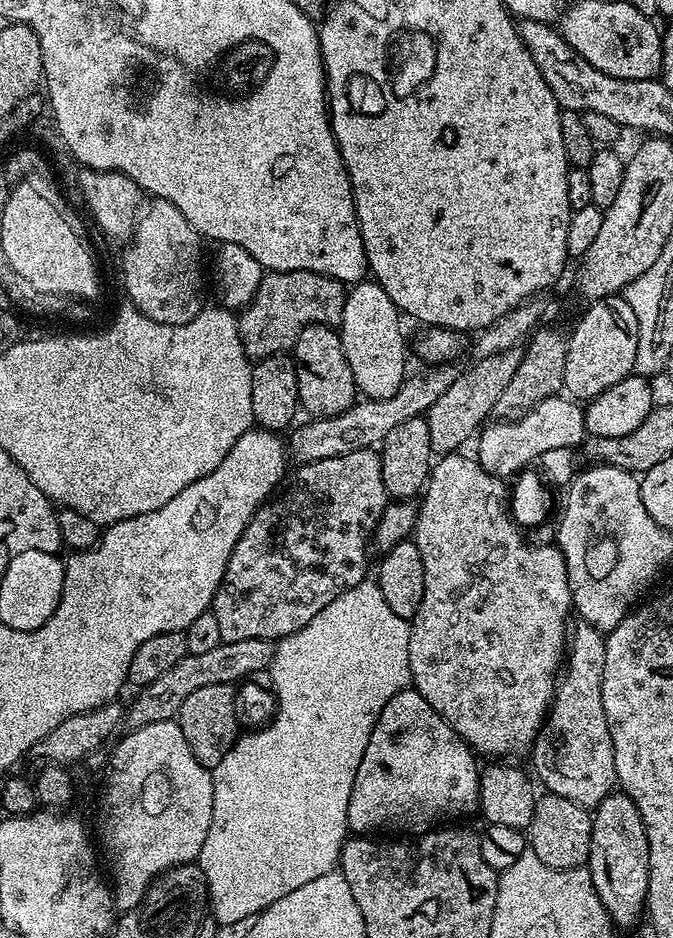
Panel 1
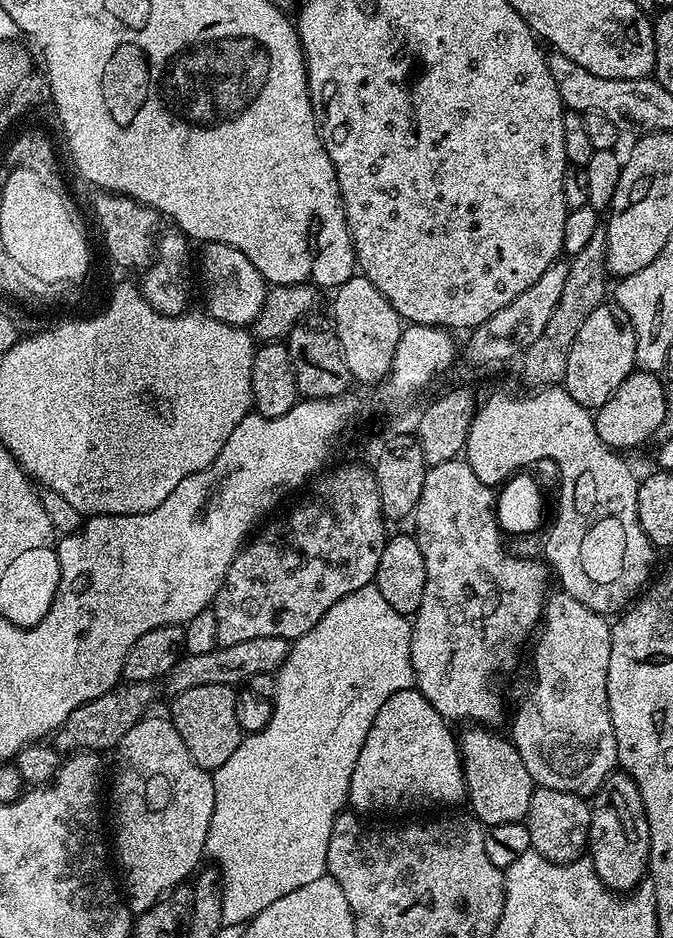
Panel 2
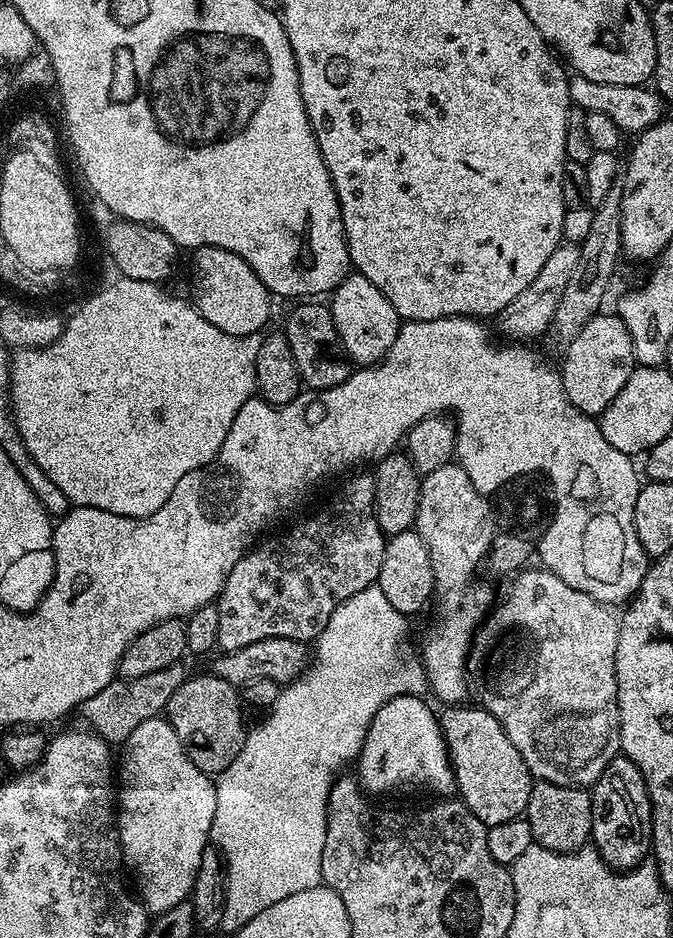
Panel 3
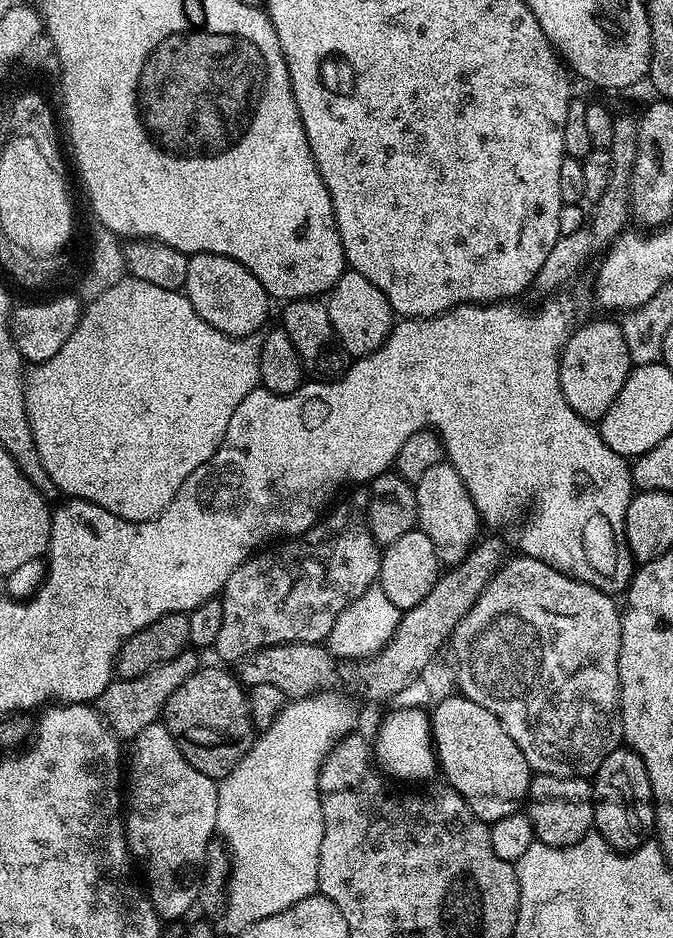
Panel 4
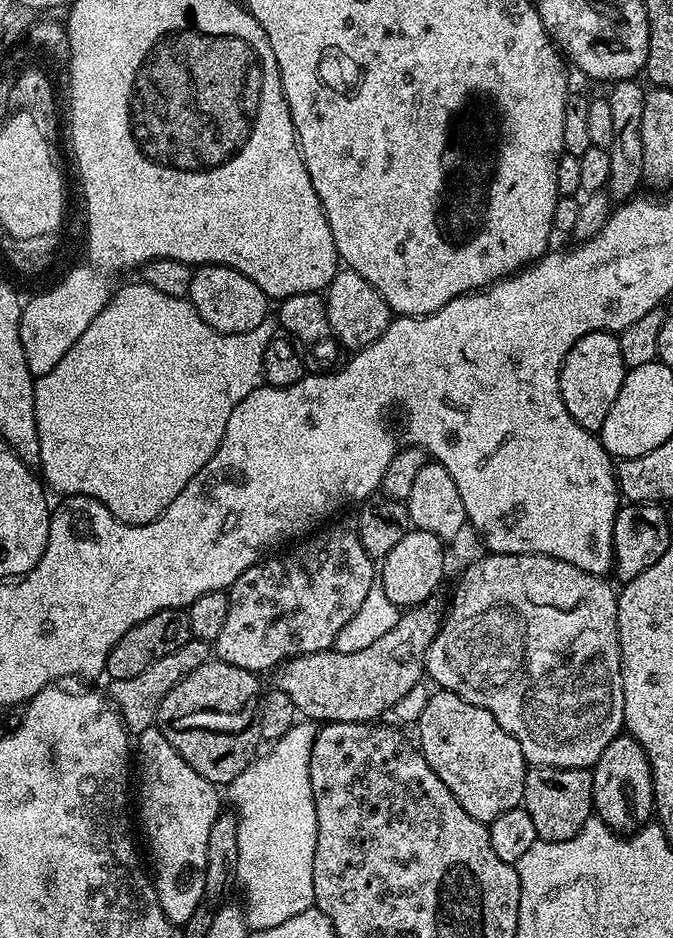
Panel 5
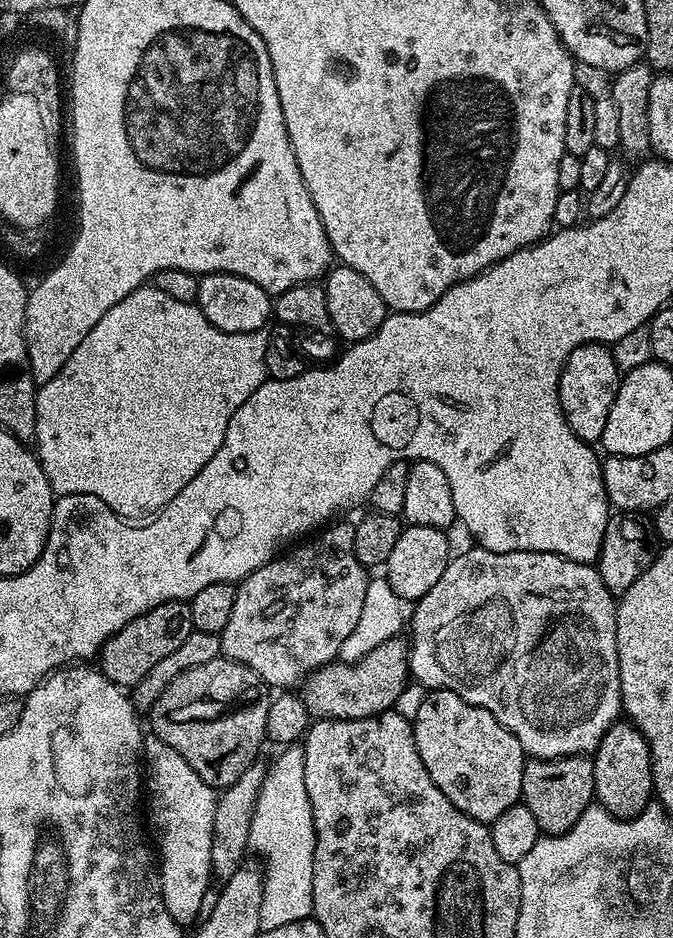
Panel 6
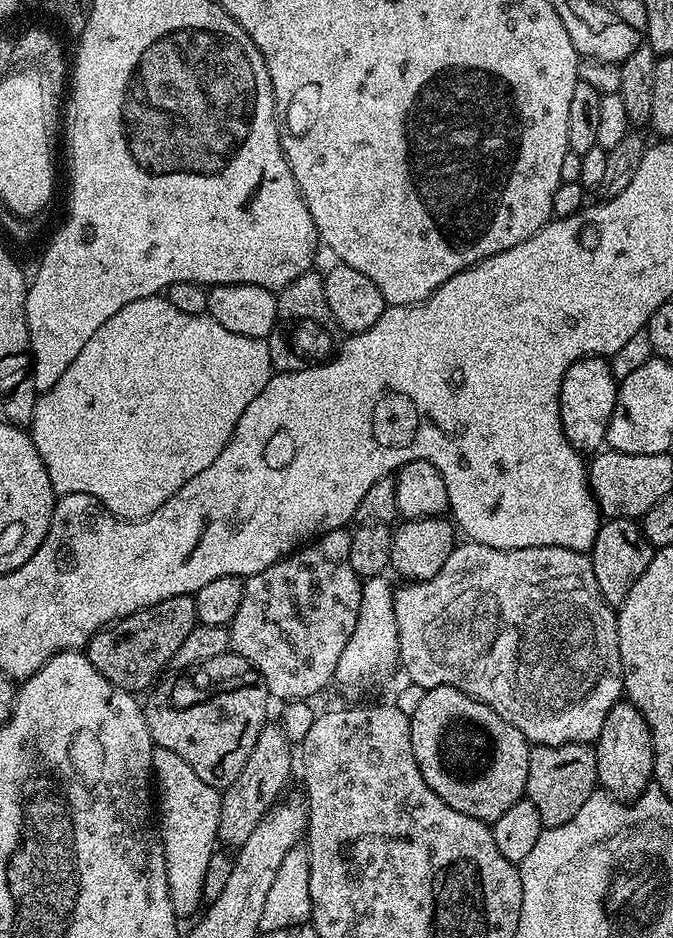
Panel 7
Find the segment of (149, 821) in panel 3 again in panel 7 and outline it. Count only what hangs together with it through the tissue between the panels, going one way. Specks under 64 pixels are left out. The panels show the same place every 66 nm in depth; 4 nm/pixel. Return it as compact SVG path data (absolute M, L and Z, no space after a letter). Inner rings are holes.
M155 747L152 752L152 766L158 803L158 831L166 854L170 904L174 906L176 917L195 917L201 911L204 900L202 882L206 882L206 866L210 866L210 858L218 848L216 835L221 793L202 782L202 778L198 778L198 774L190 770L190 762L178 758L174 750Z

